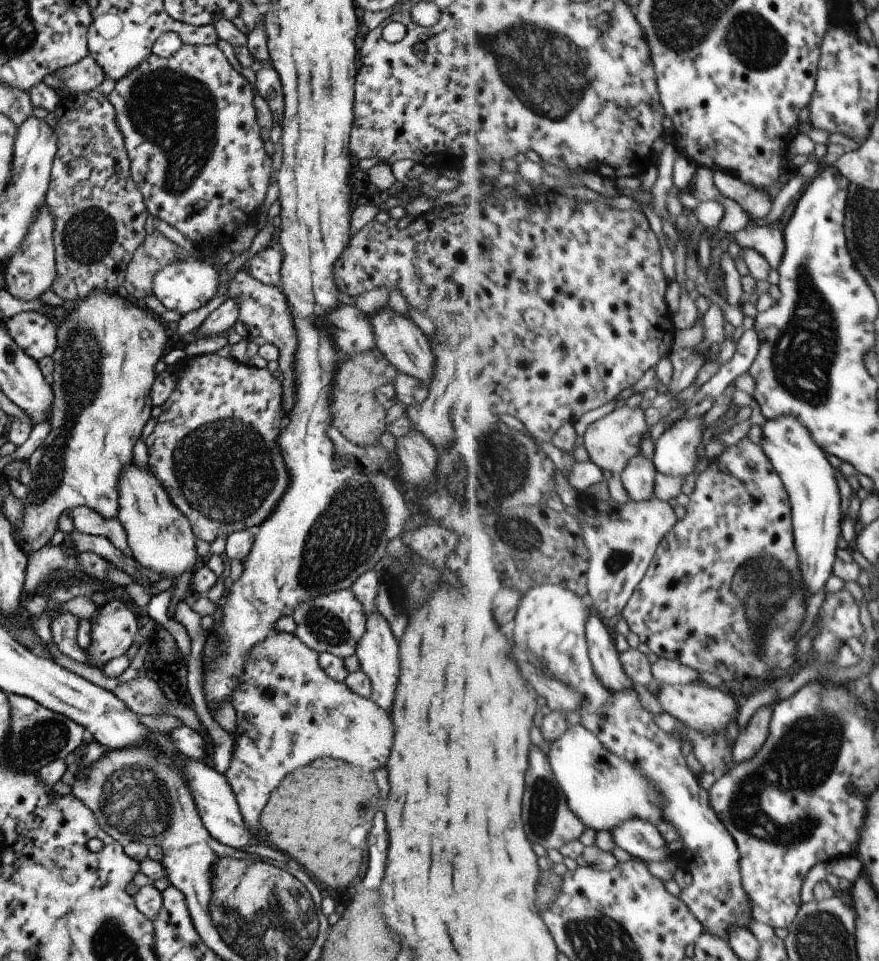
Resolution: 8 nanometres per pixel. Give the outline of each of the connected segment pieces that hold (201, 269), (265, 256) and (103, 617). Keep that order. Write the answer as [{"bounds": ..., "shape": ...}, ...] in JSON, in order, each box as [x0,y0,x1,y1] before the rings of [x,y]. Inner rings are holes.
[{"bounds":[152,257,219,316],"shape":[[[191,257],[177,260],[161,267],[152,280],[154,296],[169,311],[176,312],[179,316],[197,310],[215,296],[217,284],[219,284],[218,270],[208,262],[193,259]]]},{"bounds":[248,228,282,286],"shape":[[[277,228],[270,246],[254,254],[249,260],[248,273],[264,285],[280,286],[282,254],[276,239]]]},{"bounds":[85,601,137,669],"shape":[[[120,601],[105,603],[88,618],[90,622],[90,642],[85,649],[85,654],[90,658],[88,663],[91,667],[99,669],[111,659],[125,654],[127,648],[133,644],[137,634],[136,620],[128,604]]]}]

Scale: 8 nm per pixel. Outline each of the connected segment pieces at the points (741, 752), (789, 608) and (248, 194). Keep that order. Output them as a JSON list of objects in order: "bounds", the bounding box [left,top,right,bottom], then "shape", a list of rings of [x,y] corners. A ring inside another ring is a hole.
[{"bounds":[734,705,774,764],"shape":[[[773,705],[759,707],[746,727],[738,733],[734,743],[734,757],[736,764],[751,760],[766,743],[771,721],[774,715]]]},{"bounds":[622,436,807,682],"shape":[[[748,436],[739,444],[725,448],[719,457],[713,459],[709,466],[700,472],[694,480],[694,487],[688,495],[688,503],[684,506],[685,515],[662,538],[657,549],[654,562],[649,567],[646,577],[634,592],[629,604],[625,607],[622,616],[627,619],[630,629],[639,636],[640,642],[646,643],[657,657],[673,659],[689,665],[695,670],[712,671],[724,678],[735,678],[745,682],[746,678],[754,677],[755,680],[765,675],[765,672],[775,668],[791,668],[795,662],[797,641],[795,634],[799,632],[805,616],[807,616],[806,586],[802,575],[801,565],[798,561],[798,550],[794,542],[794,522],[792,506],[786,484],[779,476],[771,459],[766,455],[762,445],[755,444]]]},{"bounds":[105,45,274,249],"shape":[[[181,45],[171,56],[167,58],[161,58],[155,56],[151,53],[145,60],[142,60],[141,63],[137,64],[132,71],[129,71],[125,76],[122,76],[119,80],[114,82],[113,89],[109,92],[108,95],[105,95],[107,100],[111,103],[111,106],[114,108],[114,117],[116,127],[119,129],[119,132],[123,135],[124,149],[126,150],[126,155],[128,158],[128,165],[130,170],[131,178],[136,184],[136,187],[139,189],[139,192],[142,194],[142,199],[145,205],[145,208],[148,210],[148,214],[153,216],[153,218],[163,221],[165,224],[168,224],[171,228],[174,228],[177,232],[180,232],[187,240],[187,243],[195,246],[197,249],[221,249],[223,246],[232,245],[235,235],[240,228],[247,226],[247,224],[253,224],[255,219],[258,217],[258,208],[263,203],[263,196],[265,196],[265,190],[269,184],[269,179],[273,178],[274,170],[271,169],[271,157],[265,153],[263,149],[263,140],[259,135],[260,127],[255,122],[255,109],[252,103],[253,94],[251,85],[249,85],[248,80],[244,79],[239,73],[237,73],[229,62],[226,59],[225,51],[222,45]]]}]

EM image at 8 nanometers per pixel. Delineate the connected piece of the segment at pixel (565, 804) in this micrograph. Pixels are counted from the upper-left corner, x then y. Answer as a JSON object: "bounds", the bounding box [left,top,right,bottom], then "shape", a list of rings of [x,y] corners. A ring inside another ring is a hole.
{"bounds":[523,746,587,851],"shape":[[[539,746],[531,748],[531,772],[527,772],[527,796],[523,808],[527,834],[531,836],[531,840],[535,840],[535,844],[546,850],[555,848],[559,851],[567,843],[579,840],[587,830],[586,824],[583,824],[581,818],[570,807],[566,792],[556,777],[549,757],[539,750]]]}

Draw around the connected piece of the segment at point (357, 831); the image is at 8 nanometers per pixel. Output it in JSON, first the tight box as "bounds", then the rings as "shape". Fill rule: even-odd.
{"bounds":[258,765,377,888],"shape":[[[303,765],[302,767],[292,770],[289,774],[285,775],[280,782],[280,785],[272,791],[269,796],[267,804],[264,806],[262,812],[258,816],[260,829],[260,836],[265,844],[271,844],[271,847],[277,849],[287,856],[291,854],[291,858],[297,862],[297,865],[301,864],[305,868],[305,872],[309,874],[316,883],[323,882],[329,886],[329,888],[345,887],[350,885],[352,878],[359,872],[359,856],[363,856],[363,846],[365,846],[365,836],[371,828],[371,818],[375,814],[375,808],[377,808],[377,784],[373,780],[373,774],[371,772],[361,772],[360,767],[350,766],[345,770],[341,767],[327,767],[327,768],[314,768],[310,765]]]}

